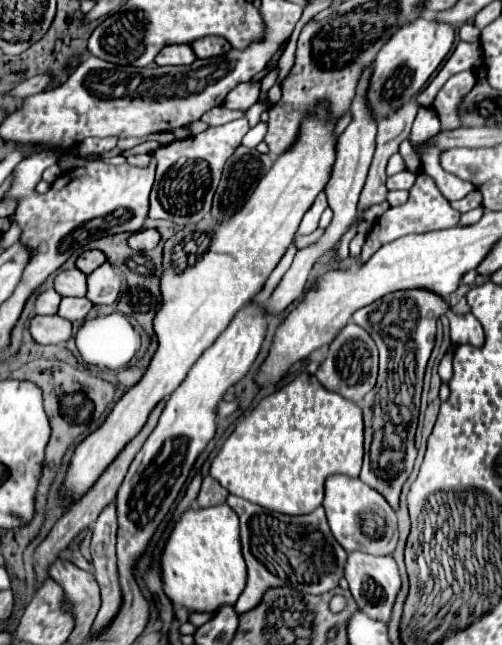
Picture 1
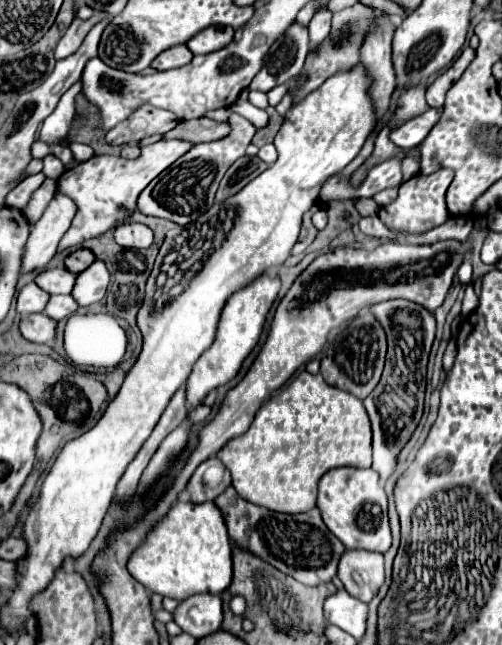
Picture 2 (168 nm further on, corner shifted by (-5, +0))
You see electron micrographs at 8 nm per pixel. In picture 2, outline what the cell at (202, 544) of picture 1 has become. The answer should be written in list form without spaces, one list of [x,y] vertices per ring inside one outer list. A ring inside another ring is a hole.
[[[176,501],[170,511],[148,531],[146,539],[130,555],[126,569],[148,591],[182,601],[186,595],[226,591],[232,579],[232,545],[214,503]]]

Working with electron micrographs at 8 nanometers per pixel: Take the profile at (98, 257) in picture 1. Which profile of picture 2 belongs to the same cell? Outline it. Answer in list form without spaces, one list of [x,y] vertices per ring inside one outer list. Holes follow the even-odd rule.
[[[76,249],[74,253],[70,253],[66,259],[64,259],[64,267],[72,273],[80,273],[84,271],[92,261],[94,261],[94,253],[88,251],[88,249]]]

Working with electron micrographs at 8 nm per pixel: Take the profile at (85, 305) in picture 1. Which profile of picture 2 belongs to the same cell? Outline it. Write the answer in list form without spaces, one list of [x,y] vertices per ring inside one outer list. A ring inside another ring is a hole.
[[[52,295],[50,297],[50,303],[46,305],[44,313],[54,319],[54,321],[60,321],[60,319],[66,319],[70,317],[74,311],[78,309],[78,305],[74,303],[74,299],[70,295]]]

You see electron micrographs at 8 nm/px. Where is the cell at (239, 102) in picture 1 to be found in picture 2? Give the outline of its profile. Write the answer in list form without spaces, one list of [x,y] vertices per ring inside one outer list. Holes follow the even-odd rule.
[[[294,21],[284,35],[280,35],[262,61],[262,69],[250,83],[252,91],[270,91],[276,85],[288,83],[298,77],[304,67],[304,59],[310,53],[308,27]]]

